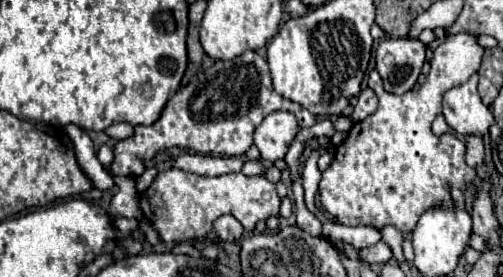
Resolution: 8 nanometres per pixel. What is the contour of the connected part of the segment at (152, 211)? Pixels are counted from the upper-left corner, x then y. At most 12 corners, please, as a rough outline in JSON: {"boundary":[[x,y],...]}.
{"boundary":[[156,174],[140,194],[166,244],[204,240],[222,214],[252,232],[278,216],[264,176]]}

